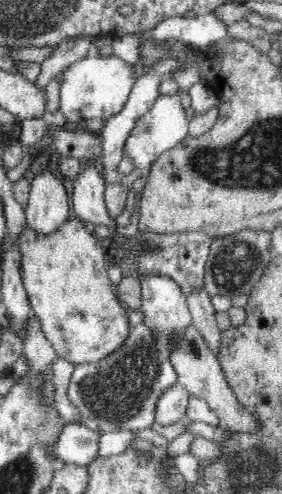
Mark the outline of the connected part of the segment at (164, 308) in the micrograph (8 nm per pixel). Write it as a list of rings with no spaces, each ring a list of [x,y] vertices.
[[[139,272],[142,289],[143,321],[129,330],[123,347],[97,363],[74,367],[67,391],[69,401],[85,419],[93,421],[105,432],[149,429],[155,419],[159,395],[175,385],[177,372],[169,355],[179,337],[192,324],[186,295],[178,283],[166,275]]]

